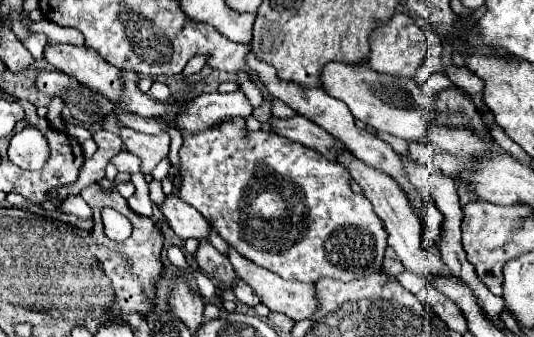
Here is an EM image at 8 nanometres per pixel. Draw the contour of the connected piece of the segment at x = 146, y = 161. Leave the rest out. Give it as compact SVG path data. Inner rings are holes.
M121 128L121 140L125 144L125 150L141 158L141 166L145 174L151 174L151 170L169 154L171 138L169 134L143 134L133 128Z

